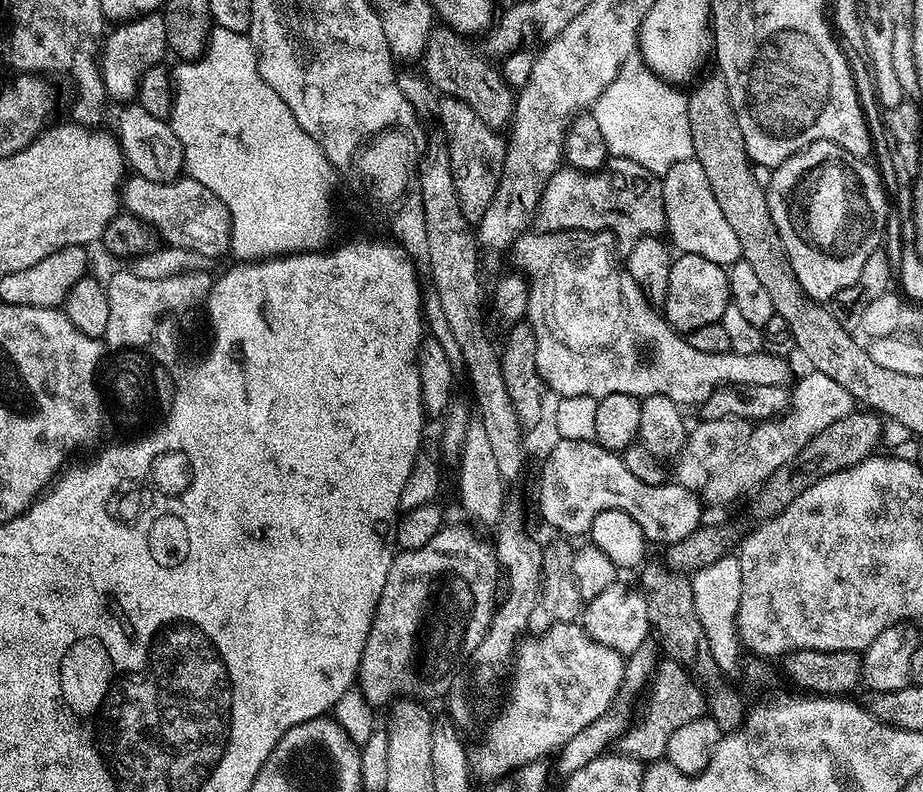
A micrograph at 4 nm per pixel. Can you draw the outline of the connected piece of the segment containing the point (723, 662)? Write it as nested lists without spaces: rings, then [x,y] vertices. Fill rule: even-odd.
[[[726,554],[718,558],[718,562],[710,562],[710,566],[702,566],[691,573],[694,590],[694,606],[698,610],[698,622],[702,622],[702,630],[706,630],[706,642],[710,642],[710,654],[714,662],[725,674],[740,664],[740,648],[742,641],[736,626],[740,599],[742,598],[742,566],[739,555]]]

